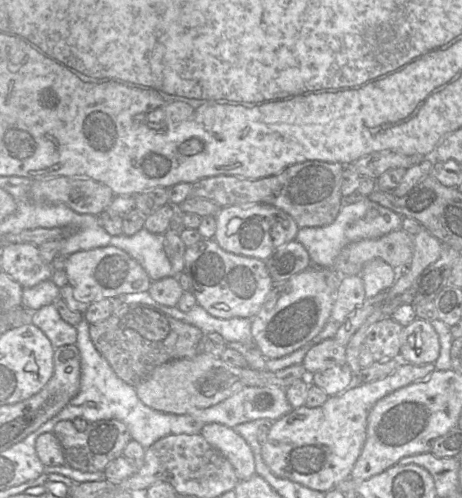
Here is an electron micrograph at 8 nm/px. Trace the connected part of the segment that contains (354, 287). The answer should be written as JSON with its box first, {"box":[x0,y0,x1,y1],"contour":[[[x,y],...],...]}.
{"box":[330,275,366,325],"contour":[[[360,275],[344,276],[339,282],[330,320],[340,325],[366,300]]]}

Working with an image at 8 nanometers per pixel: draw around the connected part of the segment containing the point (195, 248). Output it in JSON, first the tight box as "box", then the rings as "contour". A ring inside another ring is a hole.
{"box":[184,238,274,319],"contour":[[[202,238],[186,247],[184,270],[192,278],[192,293],[210,315],[221,319],[253,318],[260,310],[274,283],[265,261],[223,250],[213,239]]]}

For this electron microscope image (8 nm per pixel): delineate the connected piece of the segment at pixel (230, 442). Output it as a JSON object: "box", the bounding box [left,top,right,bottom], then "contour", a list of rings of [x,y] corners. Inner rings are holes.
{"box":[200,423,256,481],"contour":[[[210,423],[201,429],[200,434],[230,461],[239,481],[247,480],[256,473],[250,446],[232,428],[218,423]]]}

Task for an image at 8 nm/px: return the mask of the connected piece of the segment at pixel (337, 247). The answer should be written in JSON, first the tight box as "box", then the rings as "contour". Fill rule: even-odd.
{"box":[295,197,402,269],"contour":[[[366,197],[353,204],[343,204],[336,219],[330,225],[299,228],[295,240],[305,247],[313,265],[333,269],[335,259],[346,245],[362,239],[379,238],[400,229],[402,219],[399,214]],[[368,209],[375,209],[378,212],[376,218],[371,221],[364,219],[364,213]]]}

